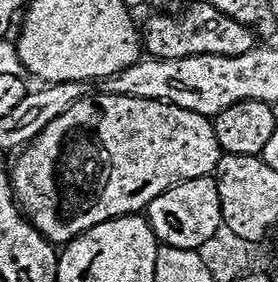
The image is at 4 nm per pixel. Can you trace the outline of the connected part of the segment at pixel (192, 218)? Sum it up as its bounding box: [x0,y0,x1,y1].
[146,175,222,249]

